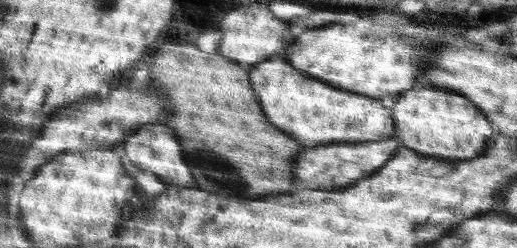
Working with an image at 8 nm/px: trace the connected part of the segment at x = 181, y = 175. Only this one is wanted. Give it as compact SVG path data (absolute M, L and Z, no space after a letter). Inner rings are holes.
M159 123L137 127L136 132L133 132L131 137L124 141L123 149L126 159L129 159L135 171L139 171L139 169L151 171L151 173L159 175L159 178L163 179L165 183L173 183L181 188L196 187L196 183L193 183L195 181L193 169L185 160L185 153L179 136L169 126Z

